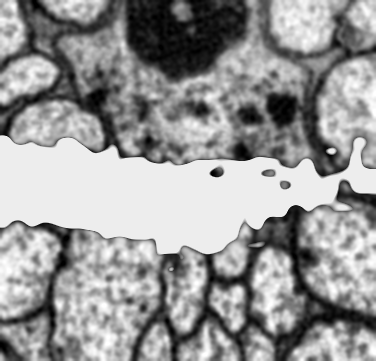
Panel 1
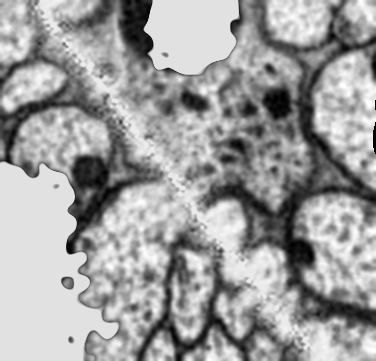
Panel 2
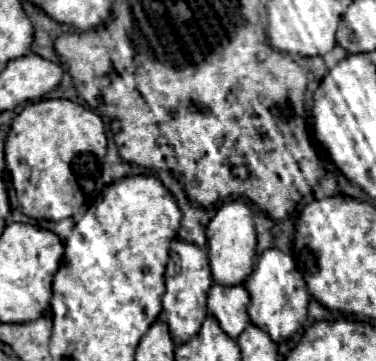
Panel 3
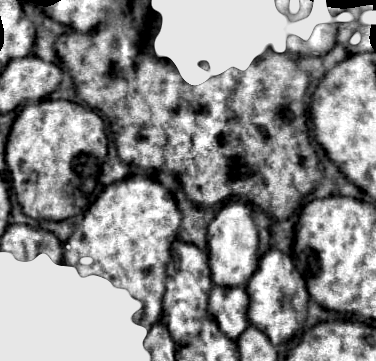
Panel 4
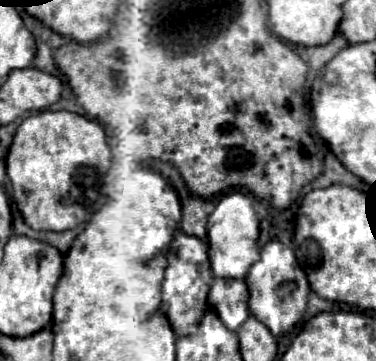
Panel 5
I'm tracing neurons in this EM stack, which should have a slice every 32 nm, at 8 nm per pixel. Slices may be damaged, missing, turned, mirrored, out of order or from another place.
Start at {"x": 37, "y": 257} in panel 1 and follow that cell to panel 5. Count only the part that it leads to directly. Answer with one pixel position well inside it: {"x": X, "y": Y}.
{"x": 16, "y": 296}

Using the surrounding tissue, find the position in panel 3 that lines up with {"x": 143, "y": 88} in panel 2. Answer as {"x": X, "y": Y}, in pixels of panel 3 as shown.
{"x": 149, "y": 94}

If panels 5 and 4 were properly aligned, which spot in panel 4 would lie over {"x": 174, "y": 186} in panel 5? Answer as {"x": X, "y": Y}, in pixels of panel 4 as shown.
{"x": 174, "y": 196}

